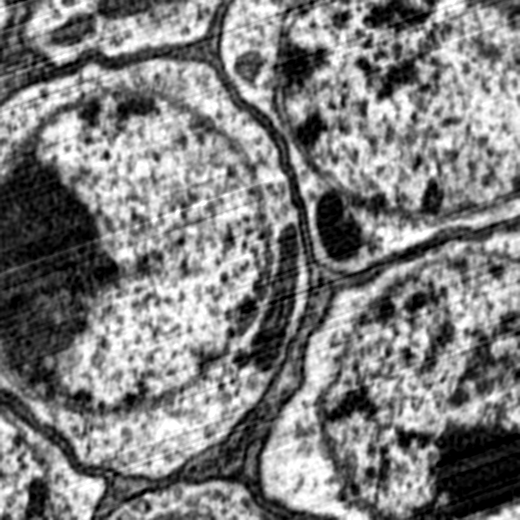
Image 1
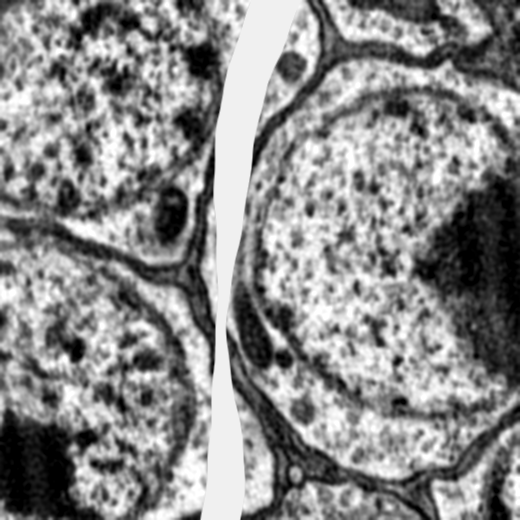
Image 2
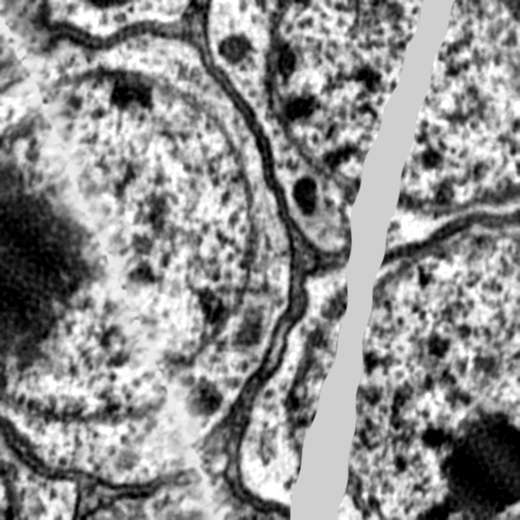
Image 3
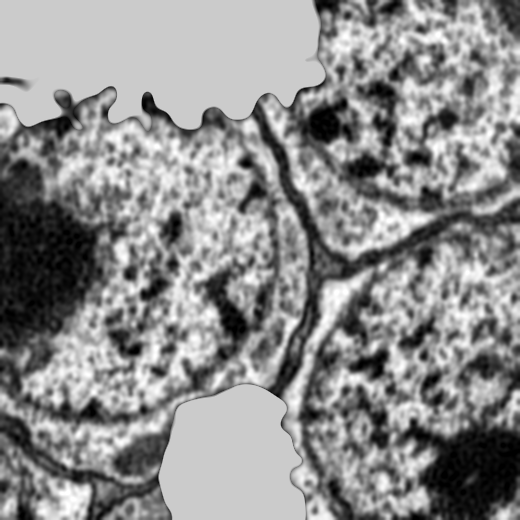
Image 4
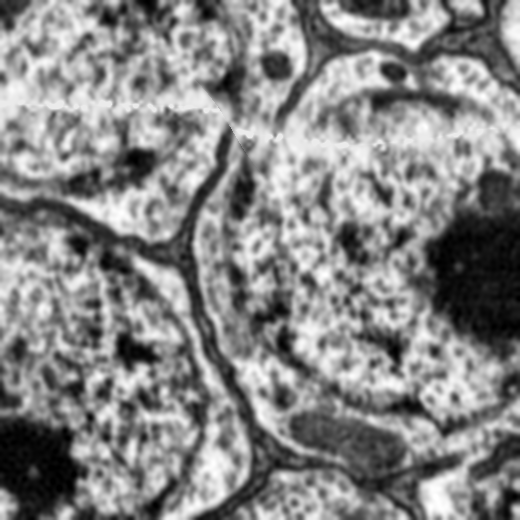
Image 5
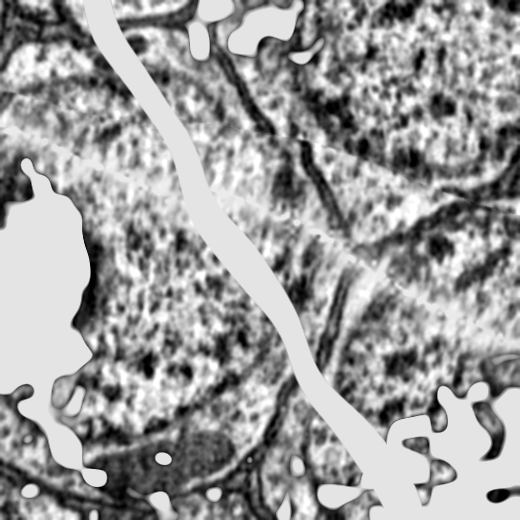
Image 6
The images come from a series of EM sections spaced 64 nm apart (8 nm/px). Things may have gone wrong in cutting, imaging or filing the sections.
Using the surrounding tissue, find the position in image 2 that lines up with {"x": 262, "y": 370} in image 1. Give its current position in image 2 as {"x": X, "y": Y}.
{"x": 263, "y": 371}

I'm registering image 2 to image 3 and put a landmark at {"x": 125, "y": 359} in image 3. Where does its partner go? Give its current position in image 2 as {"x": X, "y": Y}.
{"x": 391, "y": 358}

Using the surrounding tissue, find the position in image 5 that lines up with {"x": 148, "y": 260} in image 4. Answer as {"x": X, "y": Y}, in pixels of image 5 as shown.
{"x": 368, "y": 270}

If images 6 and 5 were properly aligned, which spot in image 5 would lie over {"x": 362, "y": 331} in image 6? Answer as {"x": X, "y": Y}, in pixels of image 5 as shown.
{"x": 172, "y": 318}

